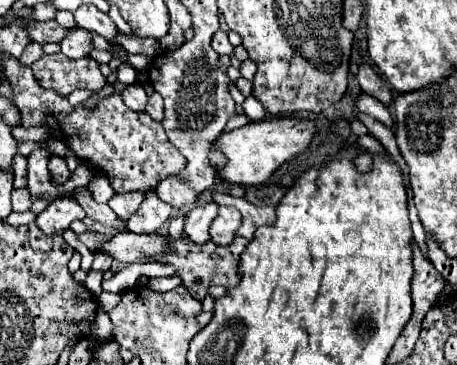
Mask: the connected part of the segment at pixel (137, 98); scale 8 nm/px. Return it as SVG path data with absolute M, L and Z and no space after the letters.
M132 84L132 86L126 86L126 88L124 88L122 98L124 98L124 104L126 104L130 110L140 112L140 110L144 110L144 106L146 106L148 94L146 94L146 90L144 90L140 84Z

